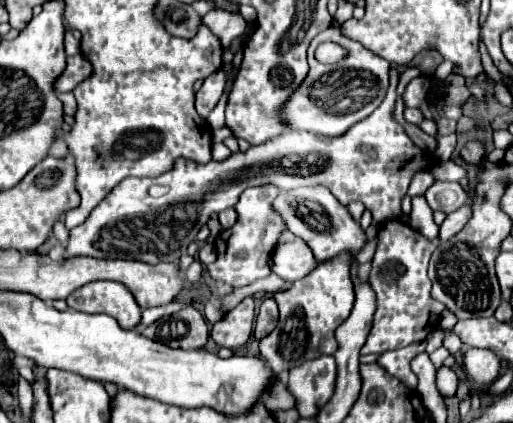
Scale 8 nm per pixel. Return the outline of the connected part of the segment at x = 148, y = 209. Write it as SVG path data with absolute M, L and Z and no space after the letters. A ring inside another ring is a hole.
M390 70L390 88L380 108L374 110L372 116L364 118L356 126L352 126L340 138L320 138L308 132L288 130L276 138L270 138L264 144L250 146L246 152L234 152L226 160L210 160L206 164L198 164L194 160L178 158L172 170L164 172L156 178L124 178L112 192L92 210L88 220L82 226L70 230L70 240L66 248L66 256L92 256L92 258L122 258L122 260L140 260L146 264L160 262L178 262L178 258L186 252L188 244L196 238L200 228L208 222L212 214L218 214L226 208L236 206L240 194L246 188L274 184L280 190L292 190L296 186L326 186L342 204L352 200L360 200L374 216L374 222L380 224L386 218L400 218L400 200L406 196L408 184L412 176L420 170L426 170L432 160L426 152L422 152L392 120L394 100L396 100L396 84L398 70Z

